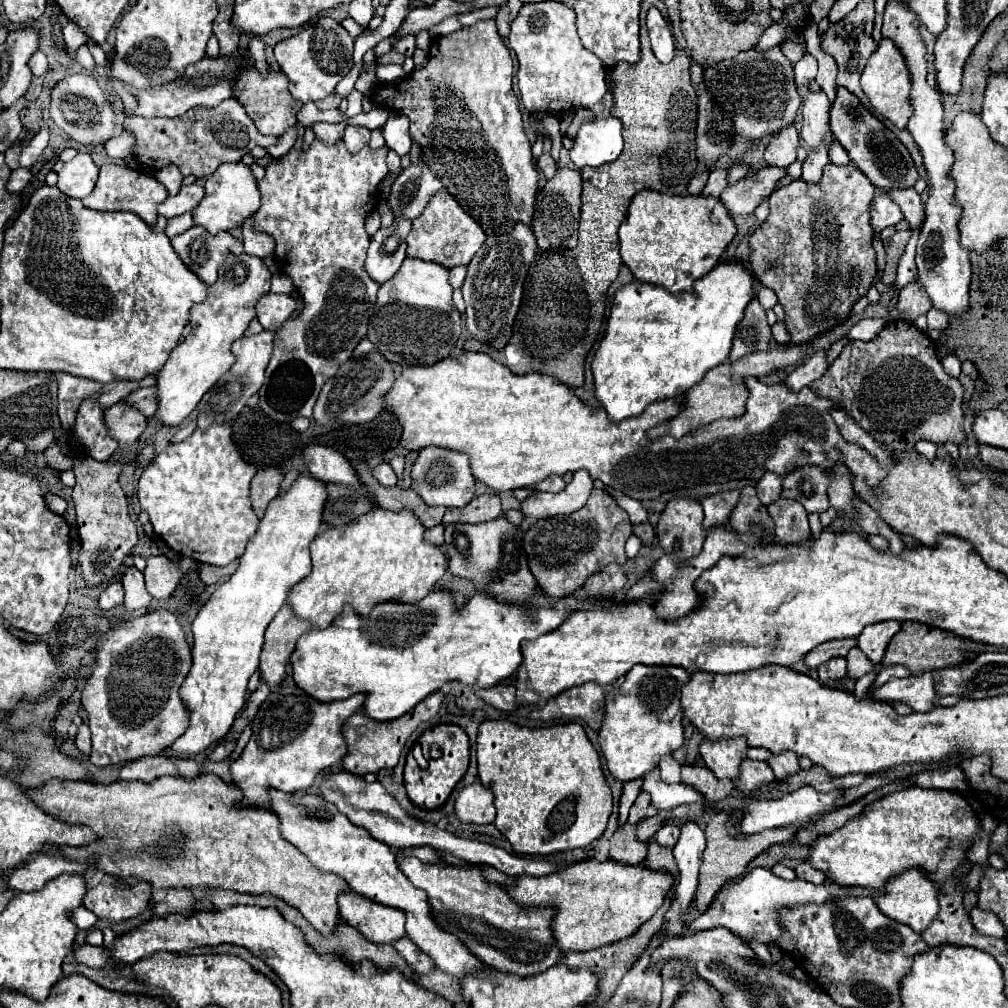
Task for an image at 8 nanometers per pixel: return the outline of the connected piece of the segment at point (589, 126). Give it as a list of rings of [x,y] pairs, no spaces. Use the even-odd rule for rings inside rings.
[[[616,117],[588,121],[580,127],[578,137],[574,139],[570,159],[578,169],[586,165],[600,167],[616,161],[622,153],[622,147],[622,123]]]

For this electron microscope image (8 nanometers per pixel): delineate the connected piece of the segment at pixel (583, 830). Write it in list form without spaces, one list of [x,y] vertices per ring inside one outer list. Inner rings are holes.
[[[484,721],[478,731],[478,777],[494,793],[496,819],[516,827],[516,847],[512,847],[516,853],[552,855],[588,847],[604,833],[612,813],[612,793],[600,769],[598,753],[578,723],[528,729],[508,721]]]

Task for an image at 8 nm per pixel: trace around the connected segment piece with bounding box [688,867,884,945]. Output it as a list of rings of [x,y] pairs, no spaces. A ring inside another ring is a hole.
[[[754,867],[742,877],[738,877],[736,881],[724,883],[724,887],[716,893],[714,901],[710,903],[710,907],[690,923],[688,931],[698,933],[698,931],[714,929],[714,927],[726,927],[732,935],[736,935],[738,939],[744,939],[744,943],[756,941],[756,943],[768,945],[768,943],[774,943],[784,931],[780,927],[780,921],[776,919],[780,909],[792,909],[798,905],[812,905],[812,903],[828,903],[828,899],[844,899],[844,897],[874,897],[876,899],[880,895],[884,895],[884,891],[872,891],[864,887],[844,887],[844,885],[836,885],[836,881],[826,881],[822,885],[814,885],[802,879],[786,881],[786,879],[776,877],[770,869]]]

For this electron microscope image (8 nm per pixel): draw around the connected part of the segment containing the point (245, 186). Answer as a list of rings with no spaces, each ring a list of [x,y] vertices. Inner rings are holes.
[[[224,163],[216,169],[212,177],[208,177],[206,195],[200,201],[200,205],[194,209],[194,223],[208,229],[210,233],[218,231],[230,231],[234,227],[240,227],[246,217],[252,217],[260,207],[260,193],[258,193],[258,181],[252,173],[252,169],[244,163]]]

